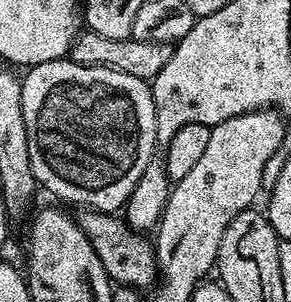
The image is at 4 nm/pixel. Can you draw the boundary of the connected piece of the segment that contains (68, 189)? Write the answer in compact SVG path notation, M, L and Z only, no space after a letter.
M69 58L44 60L41 64L28 67L26 72L27 76L22 77L23 93L21 94L21 102L25 114L25 130L29 138L29 162L35 175L36 185L40 189L48 188L57 199L64 200L64 202L59 201L64 205L83 204L79 206L87 210L118 213L126 205L133 186L137 186L141 174L145 174L145 166L149 166L149 162L156 155L155 151L157 151L155 143L155 103L153 102L150 83L141 78L133 78L133 74L125 74L116 68L102 68L96 64L81 66L80 64L74 64Z

